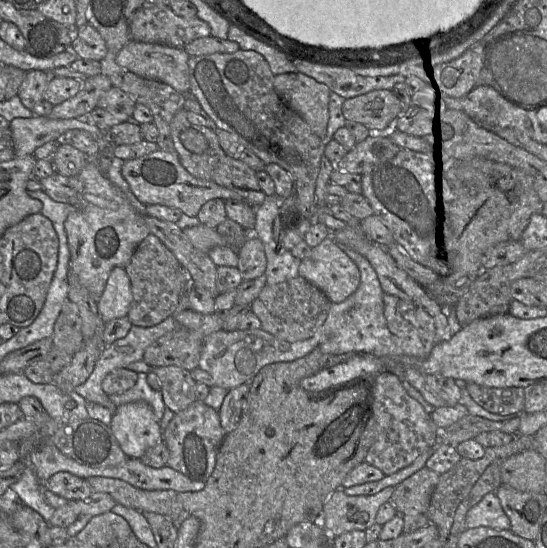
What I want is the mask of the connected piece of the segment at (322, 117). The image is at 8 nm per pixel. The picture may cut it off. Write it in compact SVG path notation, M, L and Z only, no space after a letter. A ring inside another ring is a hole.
M304 74L274 76L273 88L283 103L299 115L315 135L325 141L332 93L330 89Z

